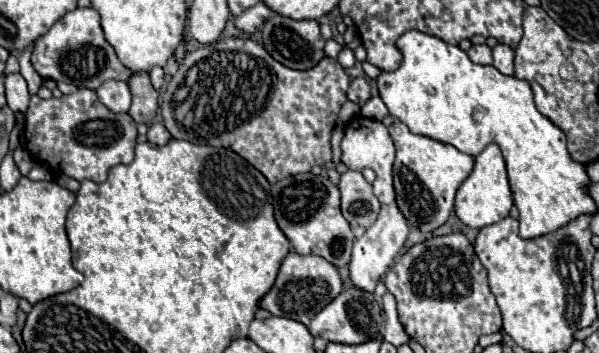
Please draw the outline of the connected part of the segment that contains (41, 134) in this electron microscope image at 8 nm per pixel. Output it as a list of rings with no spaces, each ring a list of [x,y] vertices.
[[[79,88],[73,94],[63,94],[61,98],[49,98],[41,100],[39,96],[31,96],[29,110],[25,112],[25,148],[31,152],[31,156],[43,164],[47,164],[51,170],[59,174],[67,174],[75,180],[93,180],[93,182],[105,182],[107,172],[117,164],[129,164],[133,160],[133,150],[137,144],[137,124],[129,114],[115,114],[109,108],[101,104],[97,94],[89,88]]]

